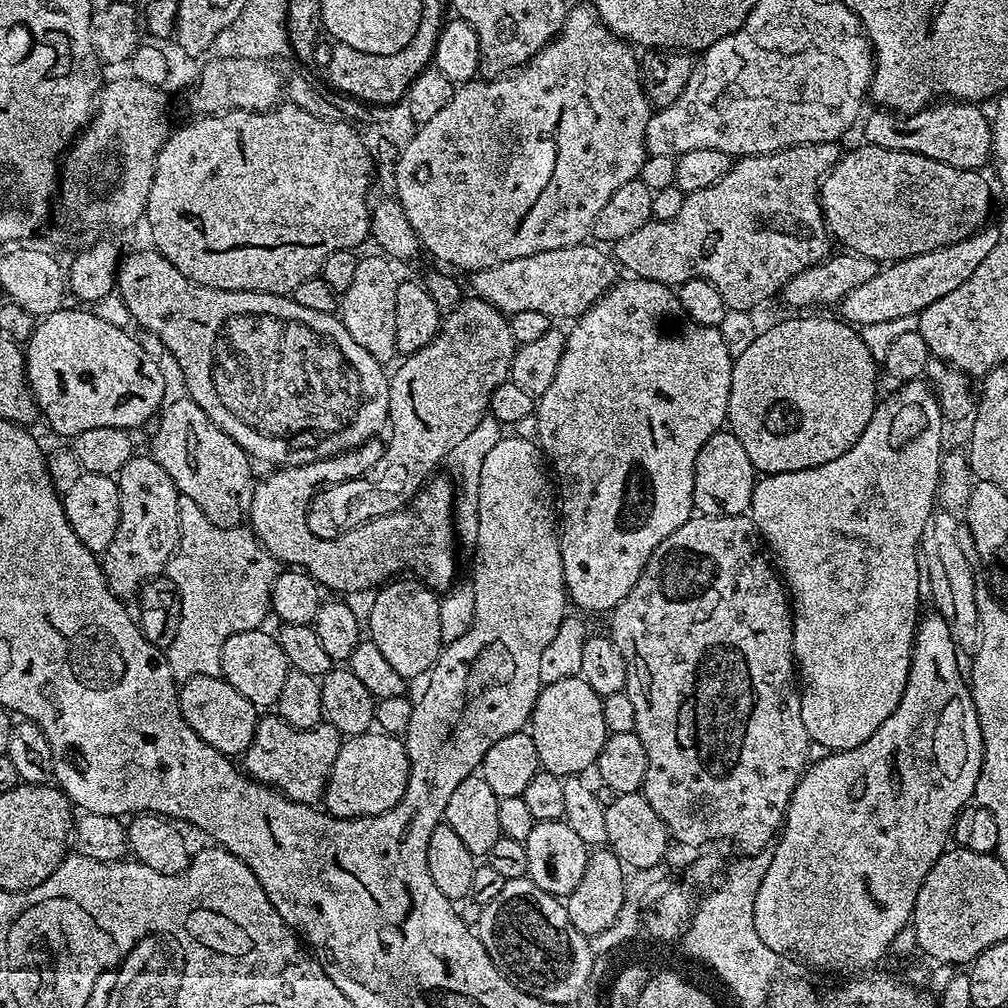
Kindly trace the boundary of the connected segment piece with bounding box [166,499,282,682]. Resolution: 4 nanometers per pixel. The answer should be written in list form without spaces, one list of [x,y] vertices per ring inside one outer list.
[[[181,499],[180,543],[178,551],[166,565],[167,575],[180,591],[178,634],[174,634],[174,642],[166,650],[168,664],[177,681],[183,682],[189,676],[220,675],[220,655],[226,638],[230,638],[235,632],[249,632],[260,628],[263,620],[269,619],[272,587],[280,571],[281,565],[247,527],[214,526],[214,522],[210,522],[206,514],[202,514],[202,510],[194,506],[194,502]]]

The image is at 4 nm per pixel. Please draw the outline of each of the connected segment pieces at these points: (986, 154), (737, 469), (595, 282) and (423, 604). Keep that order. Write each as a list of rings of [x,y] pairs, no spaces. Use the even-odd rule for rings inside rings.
[[[936,102],[921,112],[911,114],[897,114],[891,110],[872,110],[863,117],[864,137],[867,143],[882,146],[886,150],[899,152],[913,152],[922,154],[926,158],[934,158],[938,162],[946,162],[946,166],[954,166],[962,170],[980,170],[983,164],[993,159],[992,125],[989,113],[983,112],[981,105],[976,102]]]
[[[730,430],[714,433],[698,450],[694,466],[692,502],[701,516],[743,516],[751,509],[752,492],[756,489],[758,473],[750,462],[750,454]]]
[[[592,242],[562,246],[562,250],[542,250],[526,258],[510,258],[510,262],[480,268],[470,276],[476,291],[473,293],[505,314],[538,310],[538,314],[546,314],[553,321],[575,321],[587,308],[593,308],[618,280],[615,259],[605,249],[604,253],[595,246],[600,247]]]
[[[393,579],[396,588],[388,582],[376,592],[380,604],[374,602],[366,628],[368,632],[376,628],[376,637],[371,639],[371,643],[380,640],[380,645],[375,649],[379,651],[384,648],[383,657],[394,666],[398,674],[405,678],[420,678],[425,675],[420,668],[424,669],[428,660],[435,663],[432,656],[438,659],[442,651],[442,648],[436,645],[436,620],[442,616],[442,600],[435,591],[428,596],[432,589],[419,579],[408,579],[412,580]]]

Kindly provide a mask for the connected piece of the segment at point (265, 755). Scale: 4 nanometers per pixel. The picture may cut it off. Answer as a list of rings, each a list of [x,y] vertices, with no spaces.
[[[264,714],[257,719],[256,733],[244,751],[242,763],[257,785],[283,792],[299,804],[315,805],[328,785],[328,775],[341,743],[341,734],[333,724],[321,722],[313,728],[298,730],[280,716]]]

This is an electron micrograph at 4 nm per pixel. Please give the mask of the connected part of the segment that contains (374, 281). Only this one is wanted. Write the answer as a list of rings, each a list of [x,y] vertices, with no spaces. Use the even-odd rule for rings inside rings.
[[[383,254],[376,256],[364,256],[358,262],[358,270],[354,273],[354,282],[350,282],[350,290],[346,290],[338,300],[338,315],[344,321],[346,330],[350,330],[350,335],[354,337],[354,342],[366,350],[375,360],[388,362],[391,356],[397,355],[396,335],[394,334],[394,298],[398,295],[400,280],[392,267],[393,261]]]

